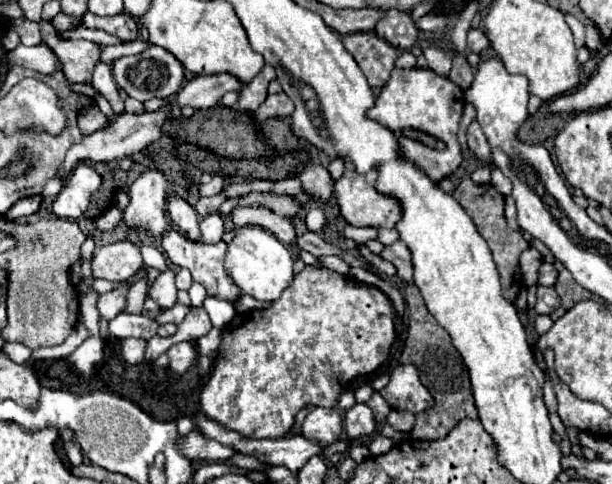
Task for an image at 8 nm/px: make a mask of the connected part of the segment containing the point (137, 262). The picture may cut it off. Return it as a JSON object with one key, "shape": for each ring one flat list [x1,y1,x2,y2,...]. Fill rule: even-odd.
{"shape":[[130,241,100,247,92,257,92,275,108,281,124,281,142,267,140,251]]}

